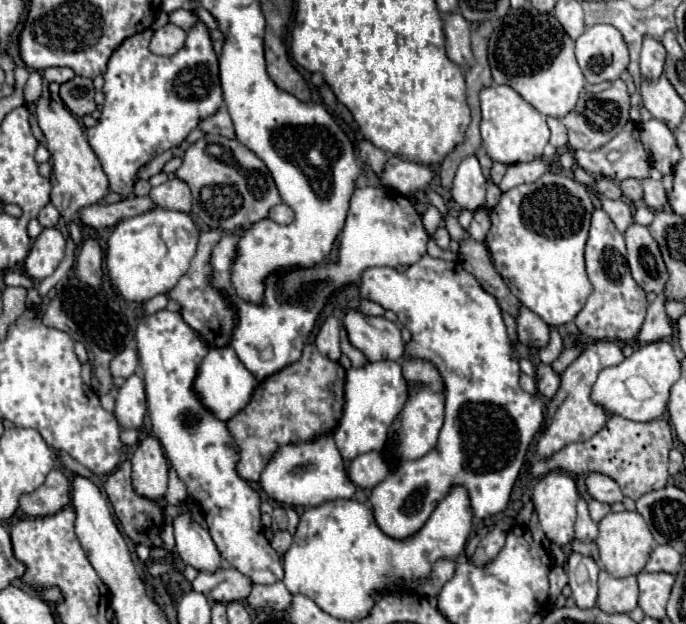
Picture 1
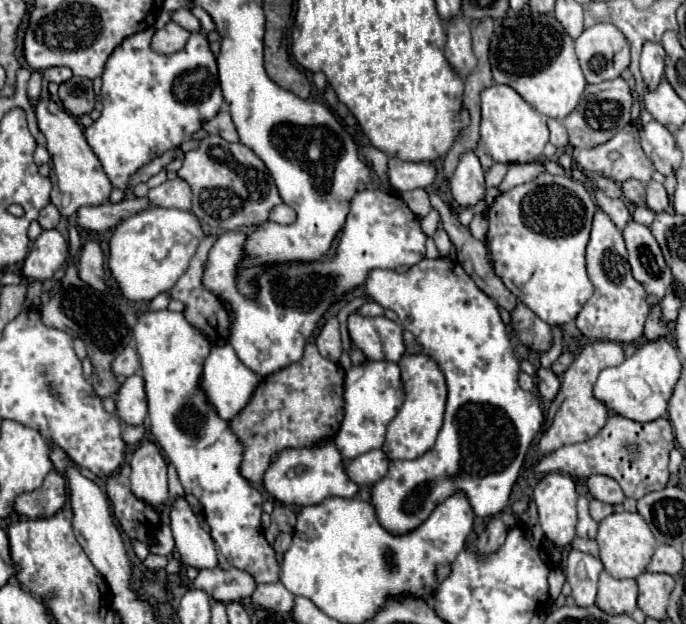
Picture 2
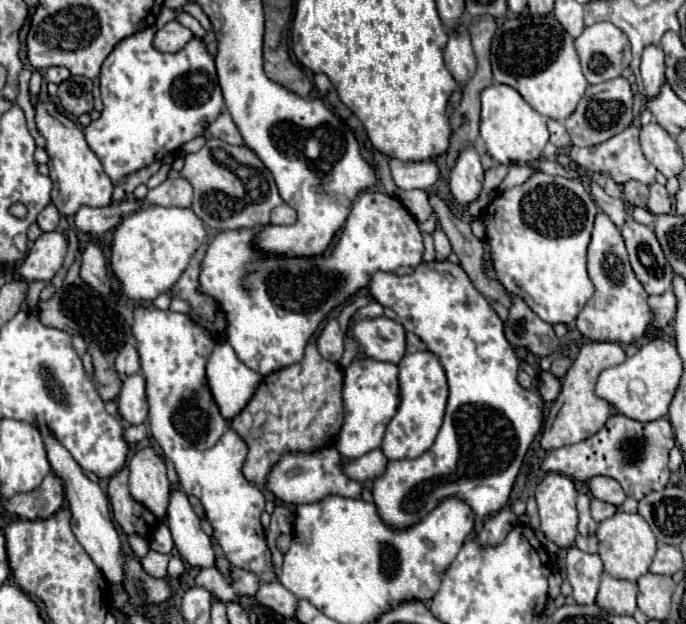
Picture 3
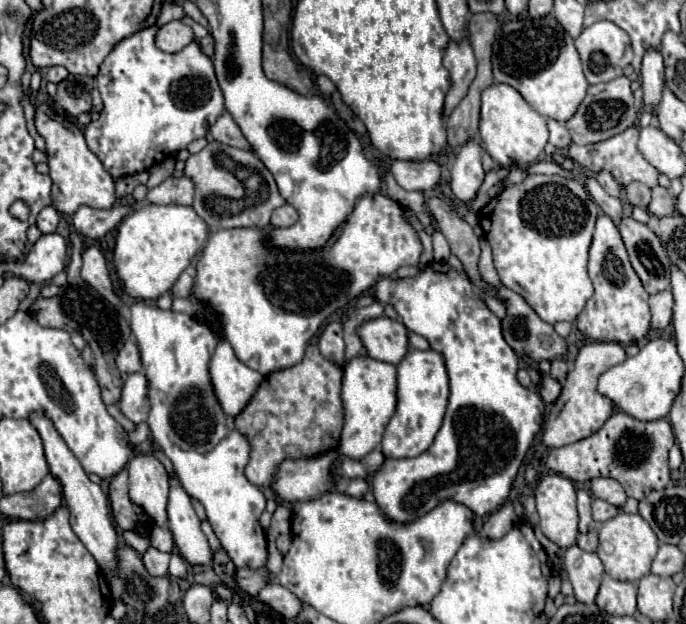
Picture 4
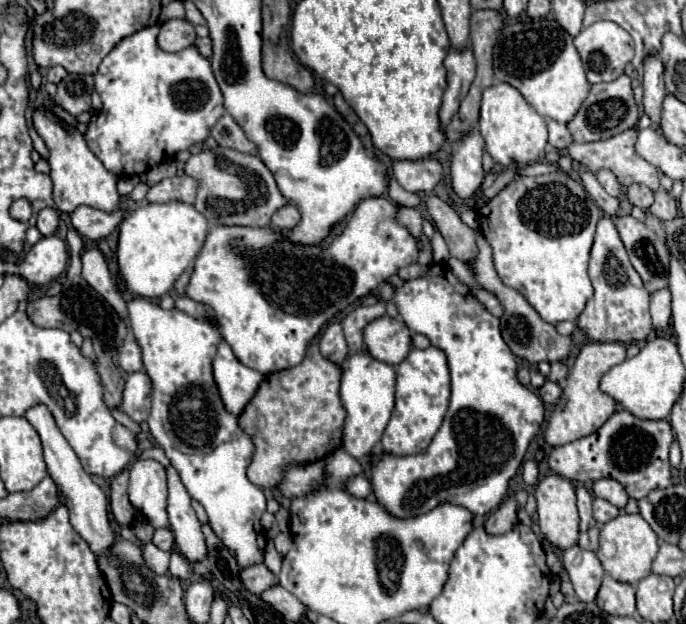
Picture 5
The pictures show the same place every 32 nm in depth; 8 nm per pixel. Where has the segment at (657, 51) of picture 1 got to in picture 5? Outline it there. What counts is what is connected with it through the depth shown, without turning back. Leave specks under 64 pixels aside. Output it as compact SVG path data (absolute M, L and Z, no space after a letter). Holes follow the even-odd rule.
M658 54L646 56L644 60L644 74L642 74L642 88L644 88L644 112L652 118L654 124L660 120L660 104L664 100L664 66Z

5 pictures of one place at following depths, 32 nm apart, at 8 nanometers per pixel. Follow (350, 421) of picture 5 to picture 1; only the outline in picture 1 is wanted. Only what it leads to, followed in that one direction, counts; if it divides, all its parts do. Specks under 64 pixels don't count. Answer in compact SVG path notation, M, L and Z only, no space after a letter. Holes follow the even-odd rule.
M382 360L366 364L364 368L350 368L346 372L344 412L334 430L336 446L342 458L356 458L360 454L382 450L388 440L388 430L408 400L406 380L398 362Z

